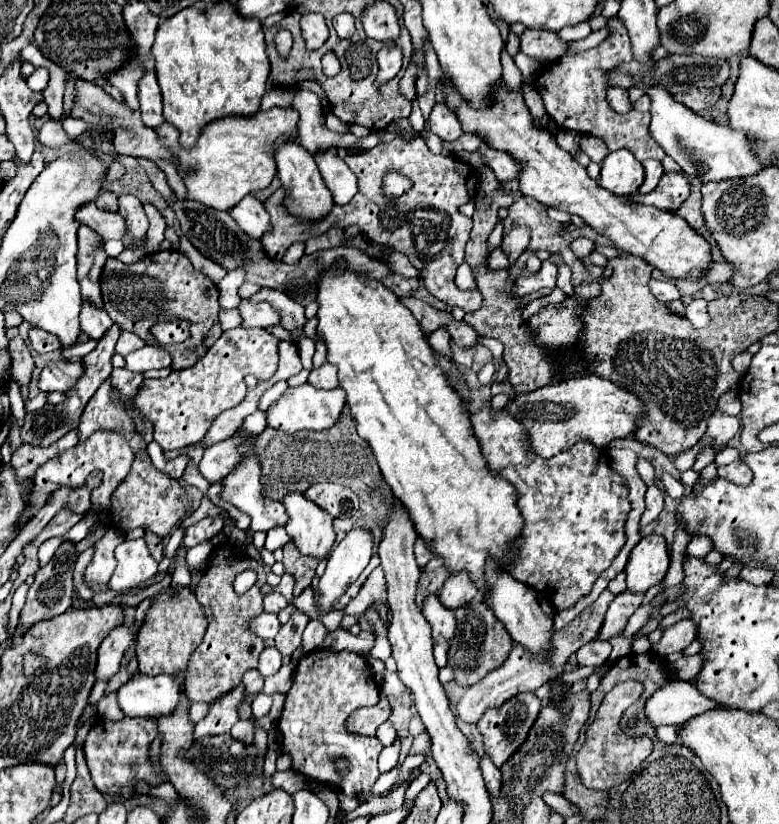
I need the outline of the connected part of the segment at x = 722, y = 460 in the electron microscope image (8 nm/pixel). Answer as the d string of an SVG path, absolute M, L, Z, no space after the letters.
M728 446L727 449L716 455L714 463L716 466L725 466L737 460L739 460L738 450Z

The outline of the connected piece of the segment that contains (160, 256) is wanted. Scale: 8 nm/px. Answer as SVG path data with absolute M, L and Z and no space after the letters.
M157 251L131 265L125 265L111 257L101 271L101 293L103 307L113 323L117 323L121 329L131 329L137 335L139 329L151 329L155 321L167 317L187 317L191 321L191 337L179 345L165 347L173 359L173 369L187 369L195 365L203 357L203 349L207 351L205 335L217 323L219 293L209 277L193 269L187 255L179 251Z

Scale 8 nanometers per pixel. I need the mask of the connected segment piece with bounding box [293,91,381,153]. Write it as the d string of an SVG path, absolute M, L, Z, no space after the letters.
M299 91L293 99L293 109L299 113L299 141L307 151L317 153L329 147L351 147L360 143L364 149L371 149L381 140L377 132L372 131L365 139L357 139L352 133L333 133L325 125L325 115L321 111L319 95L313 91Z

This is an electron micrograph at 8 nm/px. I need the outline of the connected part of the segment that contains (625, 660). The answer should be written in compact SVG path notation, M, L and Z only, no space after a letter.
M629 653L621 659L617 659L609 667L609 673L601 679L599 689L591 693L591 710L587 725L594 721L605 693L625 679L641 681L645 685L645 697L649 697L657 687L663 687L663 681L667 681L665 663L659 657L655 659L653 653L645 653L645 655Z

